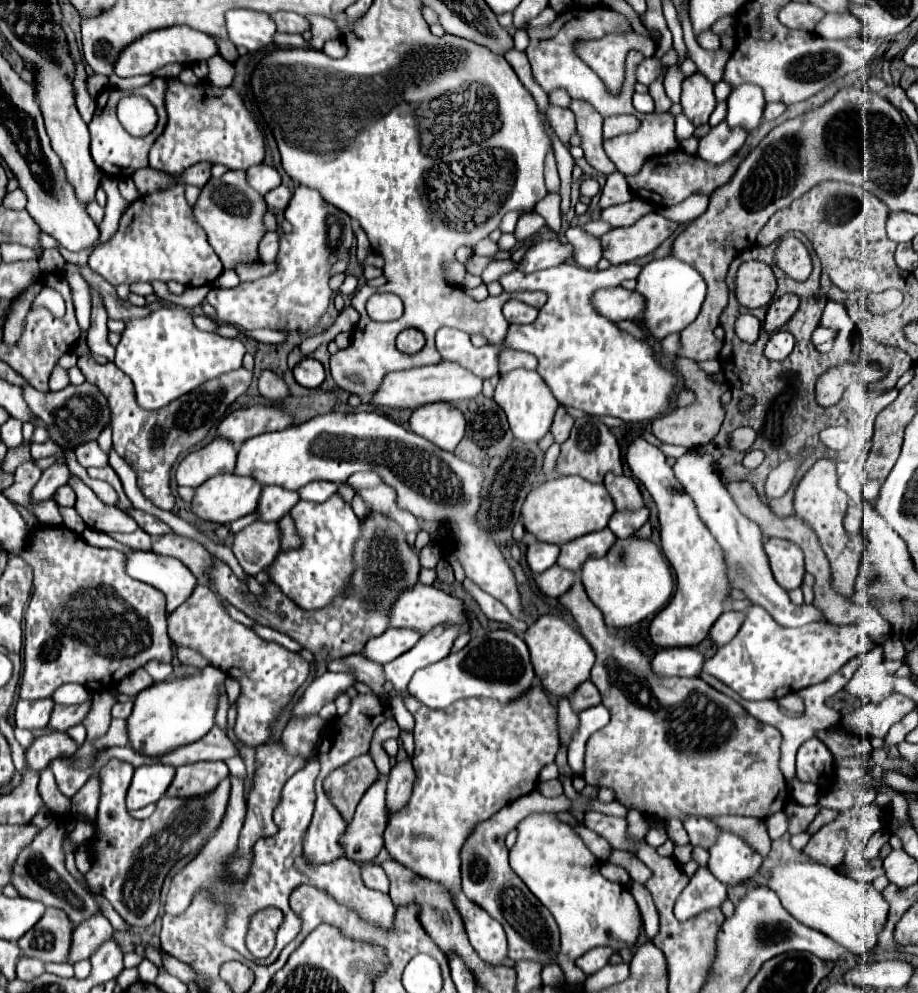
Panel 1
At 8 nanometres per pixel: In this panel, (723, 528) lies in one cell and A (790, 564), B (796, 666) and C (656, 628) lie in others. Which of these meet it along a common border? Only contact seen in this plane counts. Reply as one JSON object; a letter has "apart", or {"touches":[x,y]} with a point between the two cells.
{"A":{"touches":[771,568]},"B":{"touches":[779,623]},"C":{"touches":[705,524]}}

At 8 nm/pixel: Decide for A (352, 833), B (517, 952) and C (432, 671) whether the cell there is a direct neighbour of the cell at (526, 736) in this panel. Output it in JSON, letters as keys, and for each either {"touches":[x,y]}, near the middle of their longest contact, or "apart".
{"A":{"touches":[383,831]},"B":{"touches":[460,872]},"C":{"touches":[470,697]}}

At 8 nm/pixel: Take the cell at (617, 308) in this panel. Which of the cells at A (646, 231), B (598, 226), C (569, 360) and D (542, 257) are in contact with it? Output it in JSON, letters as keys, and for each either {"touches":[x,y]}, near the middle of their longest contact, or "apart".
{"A":"apart","B":"apart","C":{"touches":[597,310]},"D":"apart"}

